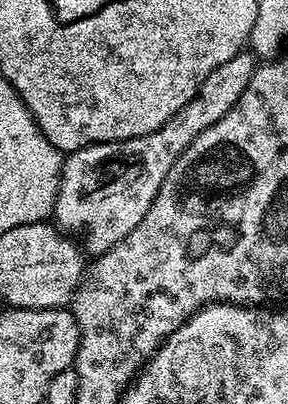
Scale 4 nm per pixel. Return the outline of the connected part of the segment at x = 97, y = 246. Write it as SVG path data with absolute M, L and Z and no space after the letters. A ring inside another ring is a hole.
M251 51L234 54L230 62L222 62L222 66L215 68L195 98L186 106L182 106L182 110L178 110L178 114L156 132L142 134L142 138L130 138L109 144L91 144L82 150L67 153L56 204L52 207L56 227L79 241L83 251L92 258L102 255L118 242L122 242L122 238L126 238L126 234L130 234L130 230L134 230L134 226L138 226L138 222L146 218L146 210L150 210L150 202L154 202L170 166L174 166L174 162L184 153L186 146L190 146L190 142L194 142L194 138L198 138L202 130L210 130L210 126L214 126L218 118L225 116L236 105L238 98L242 98L242 90L250 86L250 78L255 74L257 67L257 57Z

